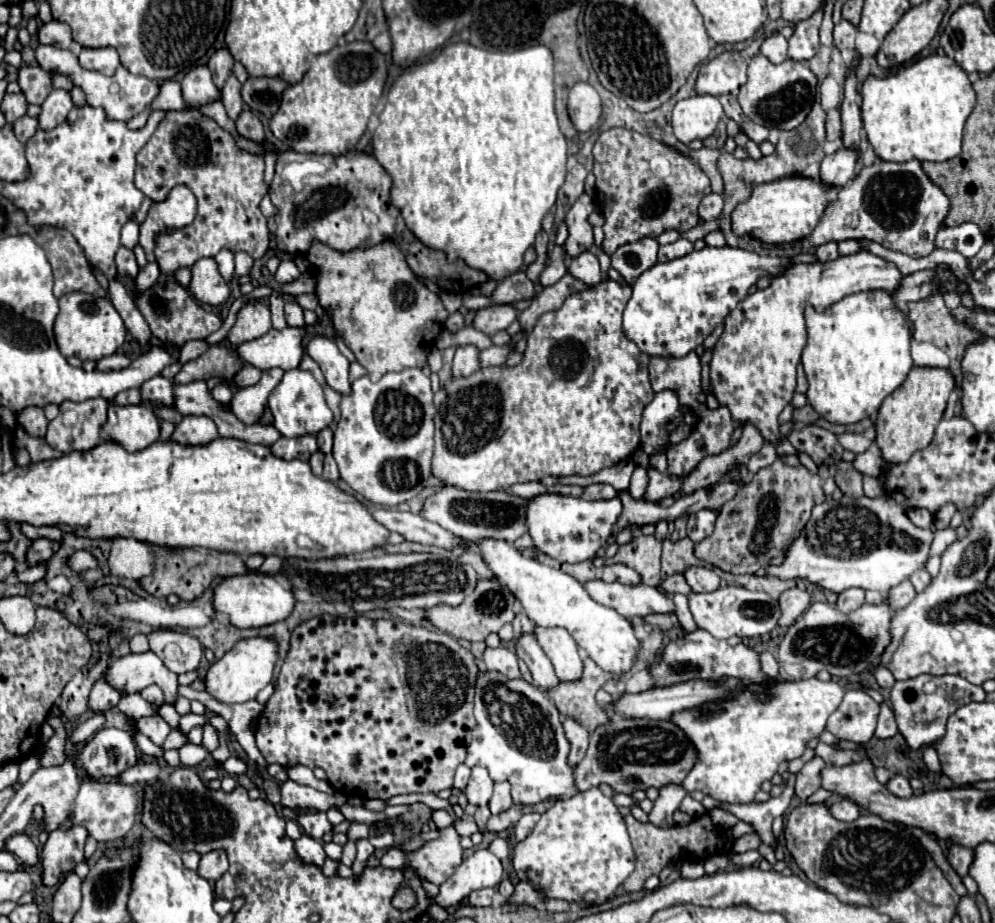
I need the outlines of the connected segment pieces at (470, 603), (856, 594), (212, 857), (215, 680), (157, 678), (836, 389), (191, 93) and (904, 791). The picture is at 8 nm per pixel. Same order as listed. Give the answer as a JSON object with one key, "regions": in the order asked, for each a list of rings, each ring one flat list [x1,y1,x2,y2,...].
{"regions":[[[478,580,476,590,464,598,460,606,448,606,448,604,436,604,434,608,424,610,426,620,436,626,442,632,448,632,456,638,464,640,484,640,490,632,498,632,506,622,514,620,514,596,500,584,498,580]],[[850,588,850,590,844,590,838,594,834,608,840,610,842,614,848,614,848,612,854,612,856,608,860,608,860,604,864,604,864,590]],[[212,850,212,852,206,852,200,860,200,866,198,866,198,872,200,876,204,876,206,880,212,880,216,882,218,878,222,878,222,874,228,870,228,856,224,850]],[[244,638,232,646,218,662,214,662,206,674,206,690,220,702,248,702,272,682,274,668,278,662,278,642,274,638]],[[154,652,128,654,124,658,118,658,112,668,106,670,106,676,112,680,112,684,116,684,118,690,128,692,142,692,146,686,158,684,168,704,174,704,178,696,178,676,170,672]],[[866,290,866,292,856,292,852,296,846,296,844,300,832,304,828,310,826,310,826,328,822,330,820,336,810,336,810,338,820,338,820,340,810,340,802,352,802,366,804,366,804,372,806,372,806,378,808,378,808,392,806,392,806,398,808,398,808,404,812,404,812,408,828,422,834,422,834,424,854,424,854,422,860,422,864,418,868,418,872,412,876,412,882,404,882,400,892,394,906,378,906,374,910,372,912,368,912,358,910,358,910,340,912,340,912,332,910,328,906,328,906,320,902,316,902,312,894,306,892,298,884,292,884,290]],[[196,66,182,80,182,94,190,106,208,104,220,98,220,90,212,82,212,74,206,66]],[[896,774,894,778,890,778,888,784,886,784,886,788,888,788,894,796,898,796,898,798,908,798,908,796,912,796,912,786,910,786,908,778,904,778,904,776,900,776,900,774]]]}

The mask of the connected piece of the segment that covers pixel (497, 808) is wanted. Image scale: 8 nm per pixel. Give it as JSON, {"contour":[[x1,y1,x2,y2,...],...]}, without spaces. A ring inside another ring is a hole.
{"contour":[[508,782,494,784,494,794,492,794,492,798,490,798,490,810,492,810,492,814,500,814,500,812,508,810,510,806,512,806,510,784,508,784]]}

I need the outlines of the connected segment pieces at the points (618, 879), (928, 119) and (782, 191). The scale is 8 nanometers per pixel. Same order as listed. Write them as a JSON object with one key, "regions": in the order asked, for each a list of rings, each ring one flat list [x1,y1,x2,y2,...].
{"regions":[[[590,788,568,800,558,800,538,820,532,834,514,848,514,870,520,880,530,882,548,898,562,898,568,902,594,902,610,898,616,888,630,876,634,868,634,852,622,820,612,798,604,796,600,788]],[[926,56,886,78,868,76,862,84,862,122,876,156,886,162,944,162,960,154,962,128,976,96,968,74,948,56]],[[780,178,768,184,760,184,752,190,746,202,740,202,732,212,732,232,736,236,752,236,764,244,796,242,808,236,818,224,826,206,828,186,808,178]]]}

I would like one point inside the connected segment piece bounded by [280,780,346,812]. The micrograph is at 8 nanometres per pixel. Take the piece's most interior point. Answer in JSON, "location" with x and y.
{"location":[296,796]}

